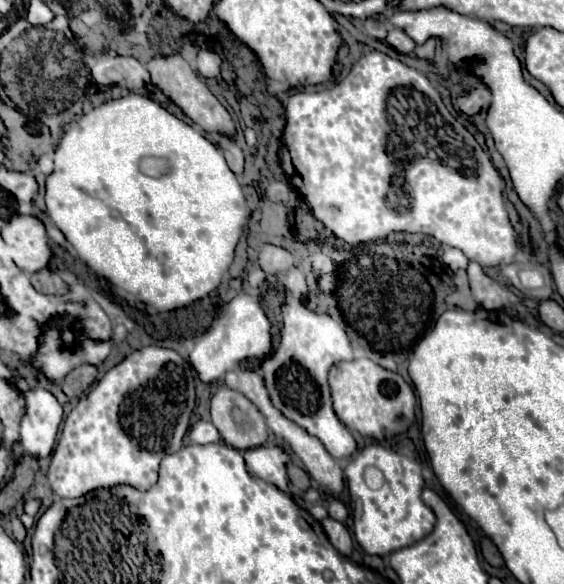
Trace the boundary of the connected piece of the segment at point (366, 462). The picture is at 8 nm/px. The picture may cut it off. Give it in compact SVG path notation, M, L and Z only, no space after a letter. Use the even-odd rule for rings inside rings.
M400 439L396 445L386 447L386 449L382 449L380 443L372 443L364 447L364 451L348 463L344 473L350 487L354 537L368 555L386 557L392 551L414 545L416 541L424 539L432 531L436 517L432 509L428 509L420 497L422 487L424 487L422 467L410 439ZM370 465L380 469L384 475L384 485L378 491L368 489L368 485L364 483L364 469Z

